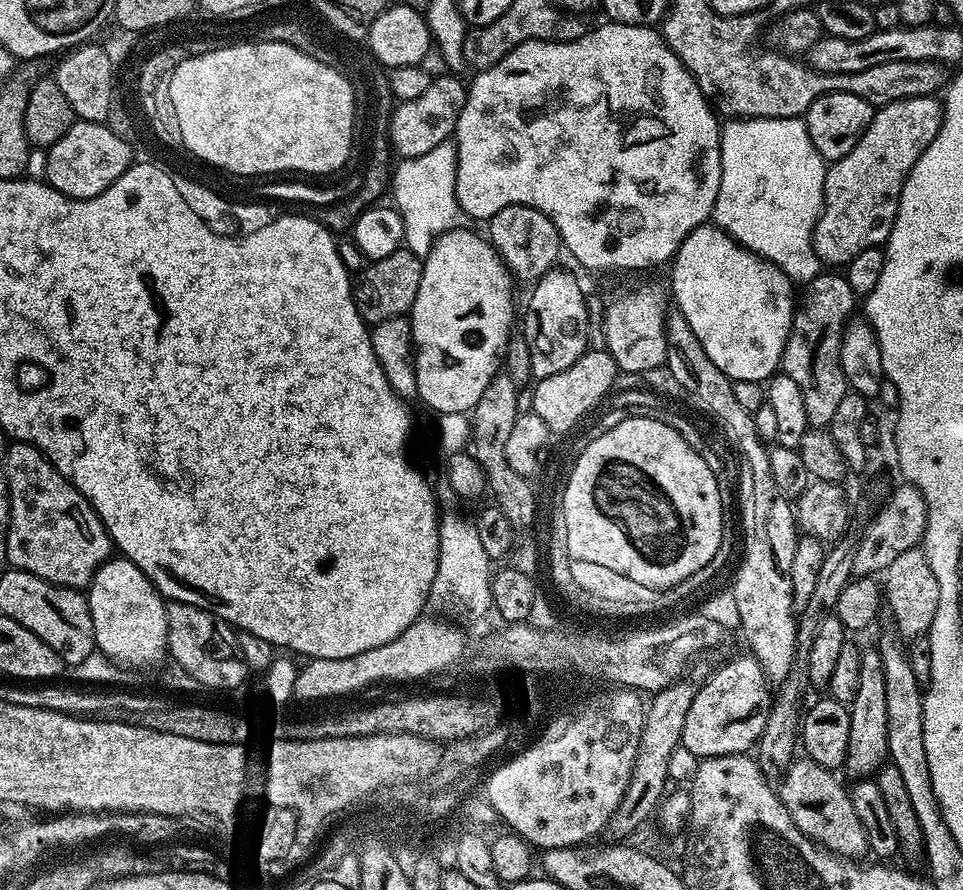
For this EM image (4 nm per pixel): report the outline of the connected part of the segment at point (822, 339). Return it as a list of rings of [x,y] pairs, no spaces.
[[[821,271],[803,285],[804,293],[797,304],[795,301],[788,325],[788,341],[782,350],[783,375],[794,378],[802,389],[809,428],[827,428],[834,418],[836,407],[850,390],[840,361],[840,343],[858,298],[850,290],[850,282],[846,282],[844,275],[836,273],[835,276],[832,272],[835,271]]]

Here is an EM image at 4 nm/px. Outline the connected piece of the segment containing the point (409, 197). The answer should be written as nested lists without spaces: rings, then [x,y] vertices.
[[[444,141],[426,154],[401,159],[392,174],[394,207],[404,223],[403,243],[418,257],[425,257],[439,236],[457,227],[461,219],[460,203],[456,197],[457,156],[455,145]]]

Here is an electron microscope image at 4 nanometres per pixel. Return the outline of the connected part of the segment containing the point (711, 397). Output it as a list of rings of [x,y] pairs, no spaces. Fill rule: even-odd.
[[[671,309],[665,315],[664,333],[667,342],[667,358],[665,365],[675,378],[680,381],[689,395],[693,394],[708,408],[725,426],[729,436],[738,444],[745,462],[738,470],[738,486],[741,488],[778,488],[770,471],[769,449],[757,434],[753,424],[753,413],[746,411],[734,396],[733,381],[714,366],[709,356],[698,342],[694,330],[679,312]]]

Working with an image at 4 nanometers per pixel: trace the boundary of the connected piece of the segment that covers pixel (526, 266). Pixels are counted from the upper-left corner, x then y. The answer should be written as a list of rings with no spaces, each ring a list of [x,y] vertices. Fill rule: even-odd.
[[[511,204],[490,217],[486,228],[487,239],[504,259],[504,264],[517,281],[541,280],[559,261],[556,259],[559,258],[560,252],[562,256],[562,241],[554,222],[550,222],[550,218],[546,218],[546,214],[542,214],[536,208],[525,204]]]

